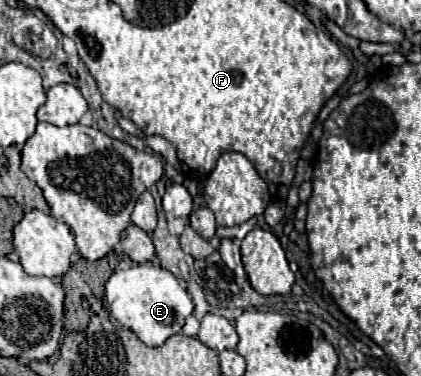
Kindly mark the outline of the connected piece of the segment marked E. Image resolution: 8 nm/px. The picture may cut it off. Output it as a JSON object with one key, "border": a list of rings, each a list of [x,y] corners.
{"border":[[[124,256],[116,267],[117,271],[113,271],[105,283],[105,301],[109,305],[109,313],[119,325],[131,329],[149,347],[159,347],[171,335],[179,333],[185,319],[193,313],[193,301],[185,287],[171,271],[163,269],[156,262],[136,264]]]}

